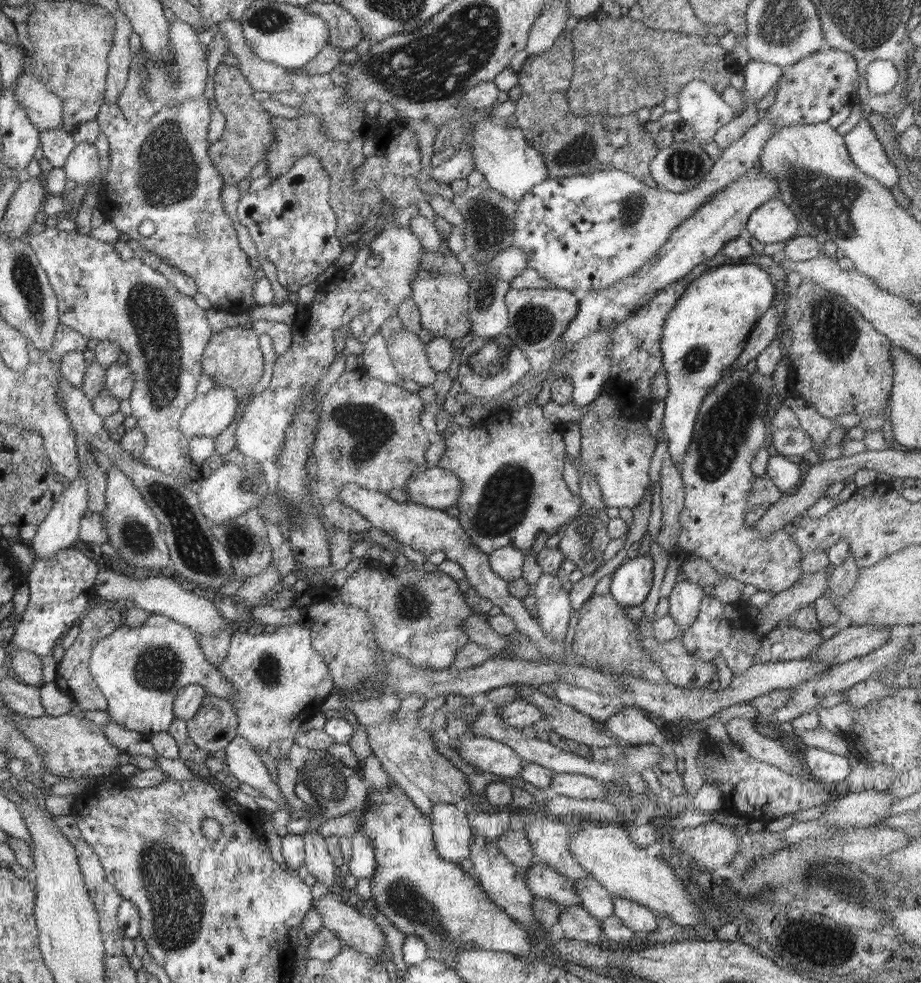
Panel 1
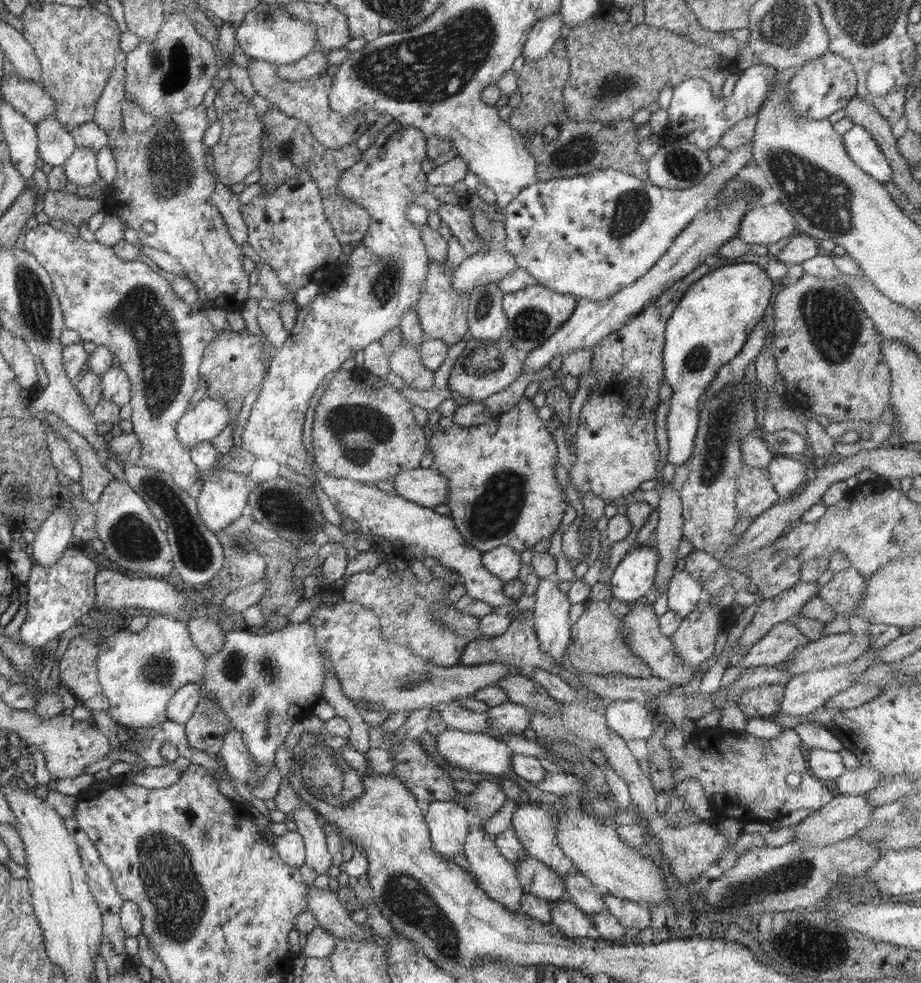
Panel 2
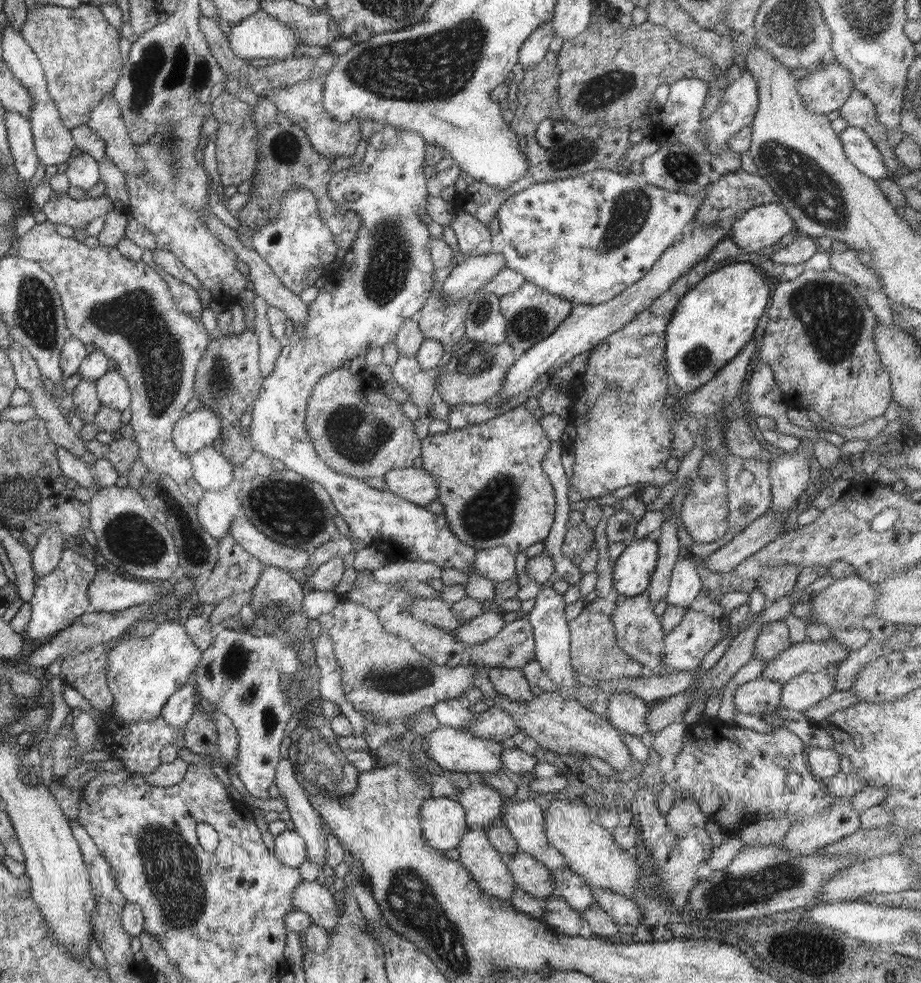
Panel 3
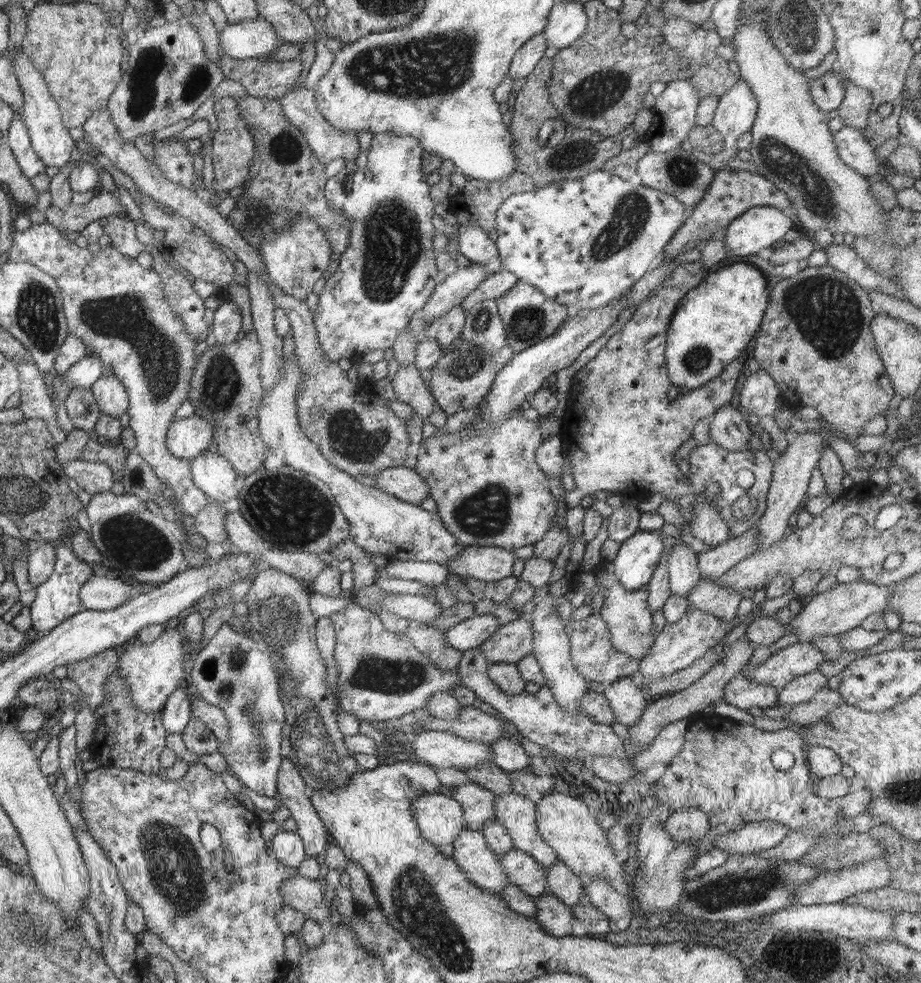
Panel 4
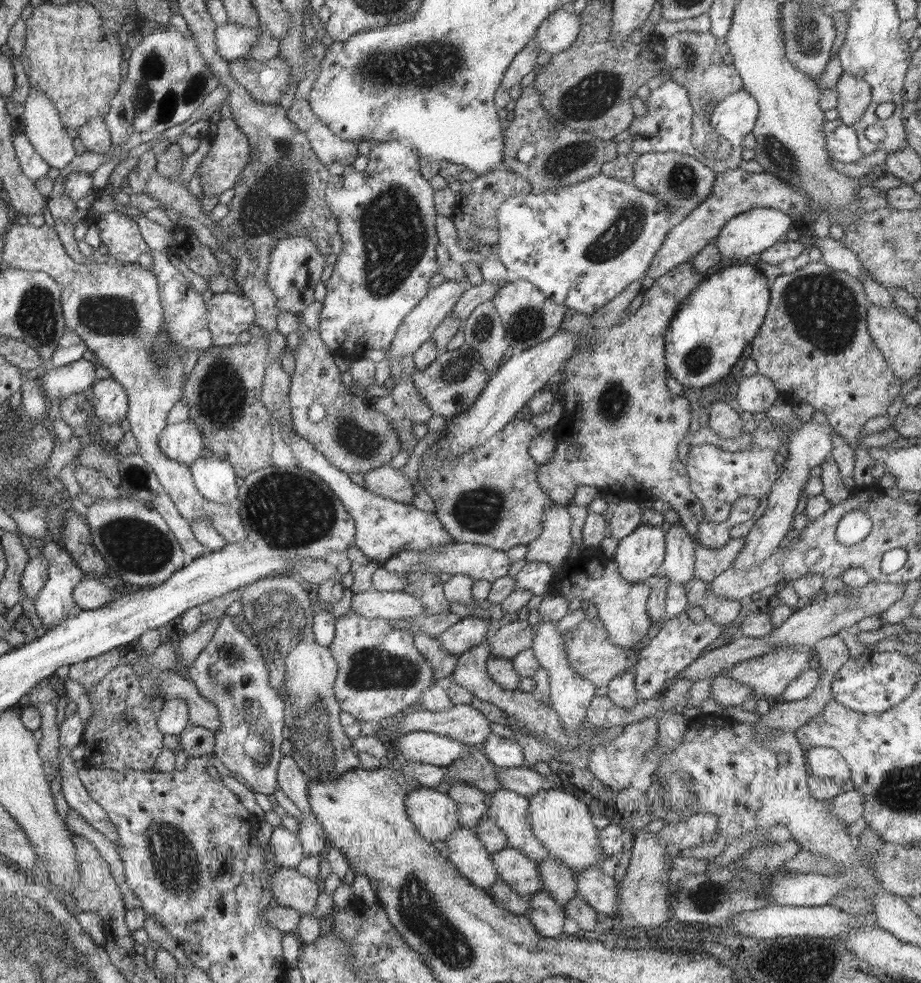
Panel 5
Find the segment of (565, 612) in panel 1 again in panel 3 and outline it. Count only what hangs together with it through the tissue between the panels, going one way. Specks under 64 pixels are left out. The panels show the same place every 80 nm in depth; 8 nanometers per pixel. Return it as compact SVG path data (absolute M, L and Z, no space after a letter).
M544 588L538 592L535 597L536 602L533 609L528 613L528 620L533 628L533 637L535 640L535 657L540 663L541 669L546 676L550 677L552 682L557 684L561 696L568 699L574 699L577 695L577 680L574 676L575 670L571 665L571 632L568 628L566 619L566 601L564 596L560 596L553 588Z

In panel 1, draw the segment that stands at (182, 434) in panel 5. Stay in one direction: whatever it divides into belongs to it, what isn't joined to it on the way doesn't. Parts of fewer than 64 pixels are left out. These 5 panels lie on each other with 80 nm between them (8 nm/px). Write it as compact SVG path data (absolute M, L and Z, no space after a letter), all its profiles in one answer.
M229 386L214 387L185 408L180 420L182 433L188 441L192 437L218 437L236 418L238 407L236 393Z

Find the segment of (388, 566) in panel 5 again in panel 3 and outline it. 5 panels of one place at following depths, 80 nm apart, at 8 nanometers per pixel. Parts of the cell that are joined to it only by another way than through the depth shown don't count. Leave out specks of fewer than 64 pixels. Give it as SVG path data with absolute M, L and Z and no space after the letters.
M504 546L477 549L471 568L474 568L476 575L496 584L516 576L515 557Z

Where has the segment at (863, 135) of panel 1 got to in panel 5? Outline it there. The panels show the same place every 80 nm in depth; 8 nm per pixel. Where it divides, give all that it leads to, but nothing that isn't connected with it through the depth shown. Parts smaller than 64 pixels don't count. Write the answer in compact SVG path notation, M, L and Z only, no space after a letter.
M842 123L825 136L826 148L830 158L840 162L856 162L864 156L858 142L857 132L852 126Z

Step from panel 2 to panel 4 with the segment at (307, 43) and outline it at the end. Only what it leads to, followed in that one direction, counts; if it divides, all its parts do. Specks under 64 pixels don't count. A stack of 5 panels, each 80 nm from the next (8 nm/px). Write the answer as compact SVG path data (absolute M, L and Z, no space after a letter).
M258 16L254 21L229 24L219 30L220 52L234 60L262 58L261 54L276 52L282 46L278 33L270 22Z

